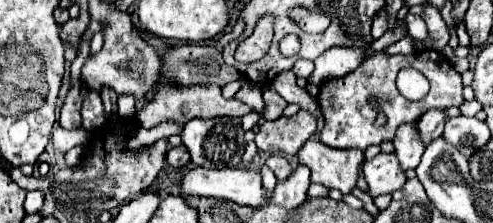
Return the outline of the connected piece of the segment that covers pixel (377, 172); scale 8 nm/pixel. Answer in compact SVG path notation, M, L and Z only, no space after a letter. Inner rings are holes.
M382 152L374 160L364 164L364 176L368 184L368 194L372 198L396 192L408 180L398 164L398 158L394 154L382 154Z

